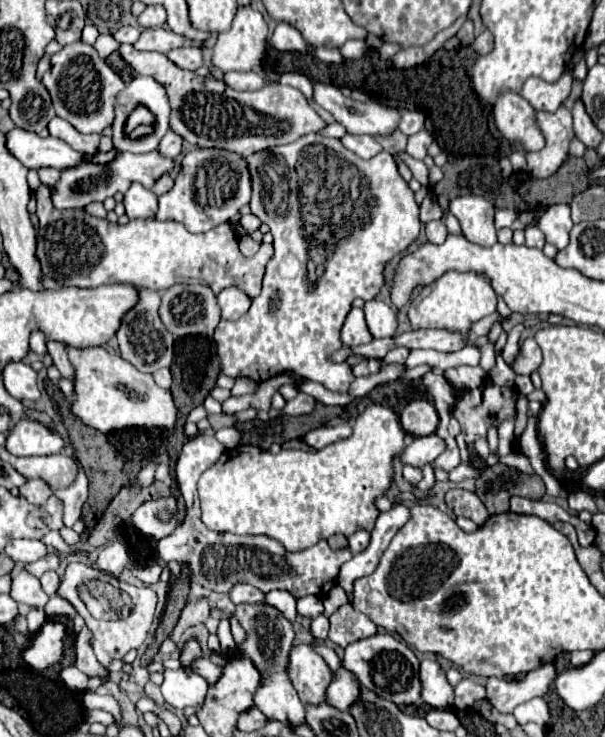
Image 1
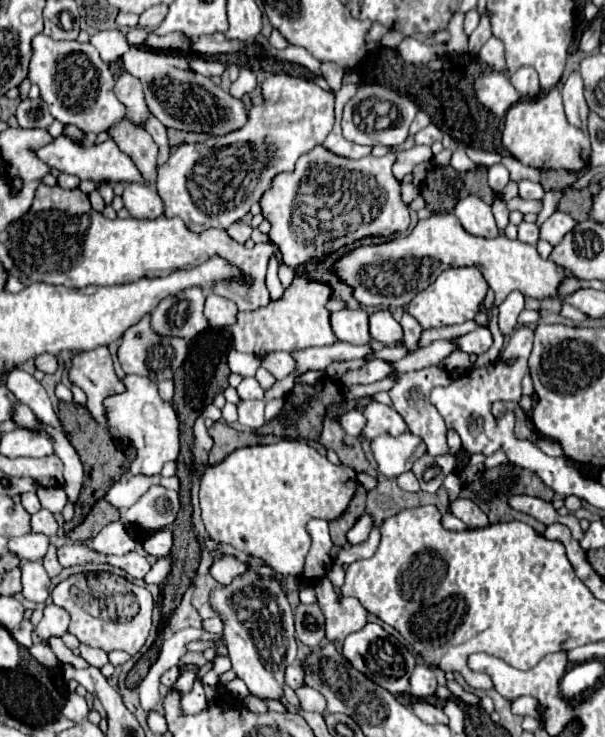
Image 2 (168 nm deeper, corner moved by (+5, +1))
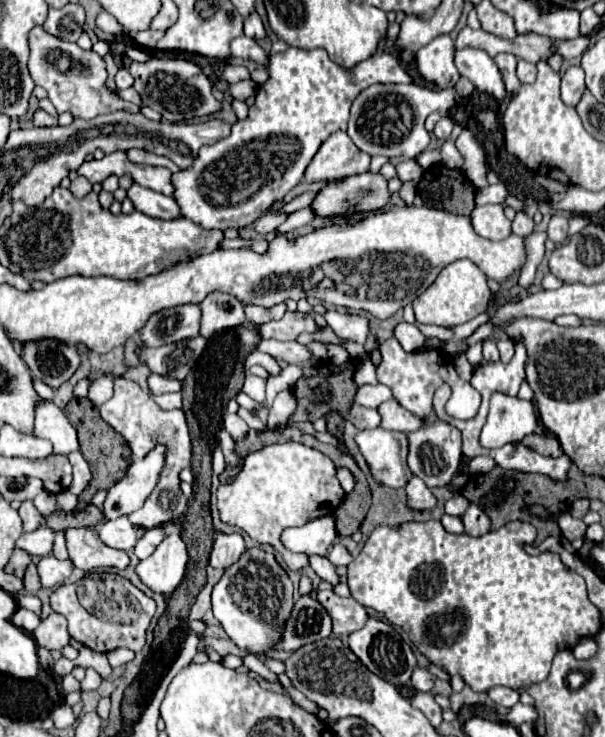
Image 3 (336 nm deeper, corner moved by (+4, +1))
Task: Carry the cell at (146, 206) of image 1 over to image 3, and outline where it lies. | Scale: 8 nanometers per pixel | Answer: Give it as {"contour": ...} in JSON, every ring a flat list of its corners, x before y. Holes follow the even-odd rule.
{"contour":[[133,184,127,190,127,196,133,200,135,208,139,212,147,214,147,216,163,218,163,220,175,220,175,218,181,216,179,204,171,196,165,196,161,192,155,192,155,190,143,188,139,184]]}

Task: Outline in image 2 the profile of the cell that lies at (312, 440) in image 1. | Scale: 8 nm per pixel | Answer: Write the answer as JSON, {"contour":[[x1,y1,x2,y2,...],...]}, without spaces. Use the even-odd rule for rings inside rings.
{"contour":[[350,410,340,418,340,426,348,436,358,436,364,424,366,424,366,418,362,416,360,410]]}

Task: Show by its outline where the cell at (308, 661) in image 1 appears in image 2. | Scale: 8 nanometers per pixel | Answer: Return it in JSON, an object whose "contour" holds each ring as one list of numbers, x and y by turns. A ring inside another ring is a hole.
{"contour":[[294,662,294,664,288,668,288,686,290,686,292,690,298,690,300,686,306,686,306,684,304,684,304,668,302,668,302,664]]}

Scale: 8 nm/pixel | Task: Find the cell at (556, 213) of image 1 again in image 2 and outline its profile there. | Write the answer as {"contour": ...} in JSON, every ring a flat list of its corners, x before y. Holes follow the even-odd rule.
{"contour":[[554,212,542,226,540,226,540,238,550,242,552,246,558,246,562,238,576,226,576,220,566,212]]}

